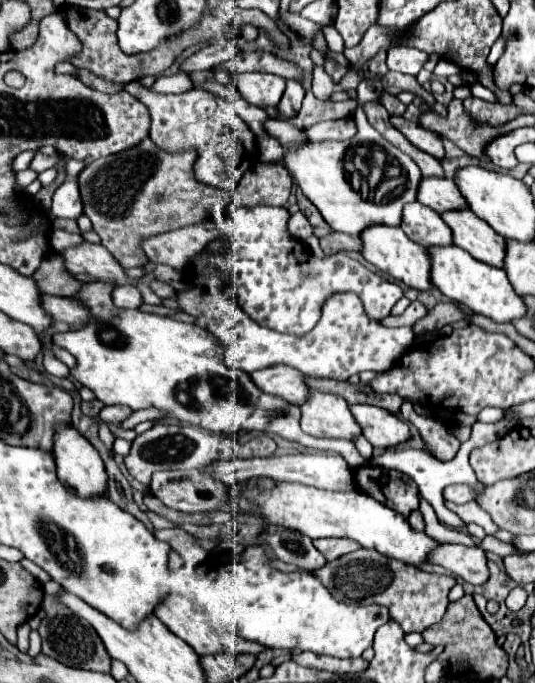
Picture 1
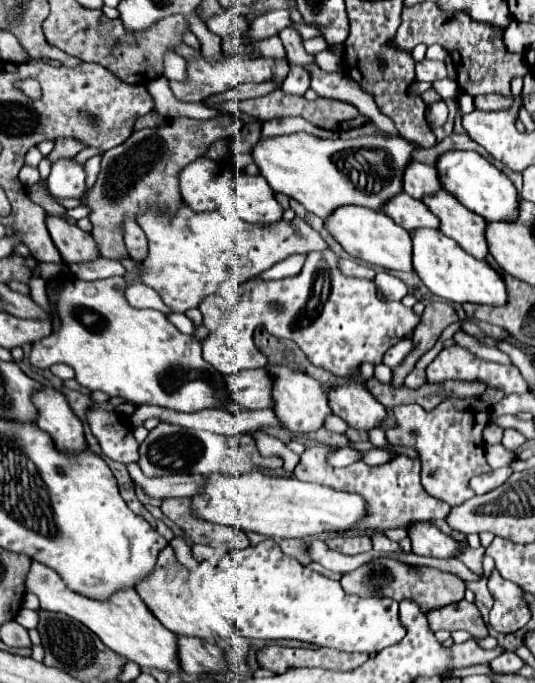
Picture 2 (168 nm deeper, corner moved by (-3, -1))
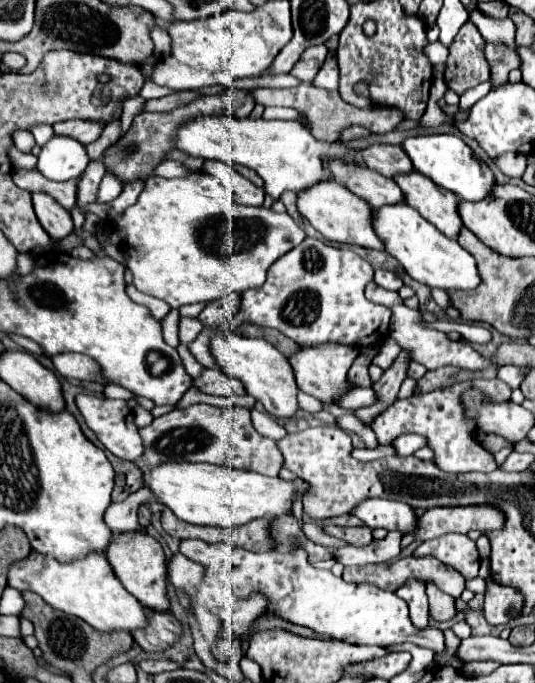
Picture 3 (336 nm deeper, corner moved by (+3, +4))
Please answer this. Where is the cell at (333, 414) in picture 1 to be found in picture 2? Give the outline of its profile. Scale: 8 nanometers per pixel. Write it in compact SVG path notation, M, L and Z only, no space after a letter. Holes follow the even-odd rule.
M267 364L265 368L271 376L275 376L273 378L275 380L273 382L273 412L279 418L281 426L289 430L291 434L307 434L307 432L315 432L323 428L325 416L331 414L331 408L327 402L327 388L321 386L315 378L279 364Z

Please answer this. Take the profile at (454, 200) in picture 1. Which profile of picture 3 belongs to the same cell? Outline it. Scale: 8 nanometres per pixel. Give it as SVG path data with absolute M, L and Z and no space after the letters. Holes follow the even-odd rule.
M373 145L369 149L363 149L363 157L369 169L381 173L383 177L393 179L395 175L401 173L411 173L413 163L409 155L403 151L403 147L395 145Z

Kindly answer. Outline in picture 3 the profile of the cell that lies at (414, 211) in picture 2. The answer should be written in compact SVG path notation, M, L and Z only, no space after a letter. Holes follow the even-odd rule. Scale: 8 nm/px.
M329 163L327 167L331 167L337 183L343 183L349 191L365 199L371 207L405 203L403 191L393 179L383 179L383 175L367 167L347 167L347 163Z

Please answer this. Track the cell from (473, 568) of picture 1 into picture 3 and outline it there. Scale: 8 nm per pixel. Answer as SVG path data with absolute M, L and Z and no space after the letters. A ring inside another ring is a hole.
M367 499L355 507L355 515L371 529L383 527L387 531L401 531L403 535L417 531L415 511L401 501Z

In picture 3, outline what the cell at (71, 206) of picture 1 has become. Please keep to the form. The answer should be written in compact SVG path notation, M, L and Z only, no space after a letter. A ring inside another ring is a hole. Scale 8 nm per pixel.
M51 137L39 153L37 169L51 181L69 181L79 177L89 163L85 147L71 137Z

